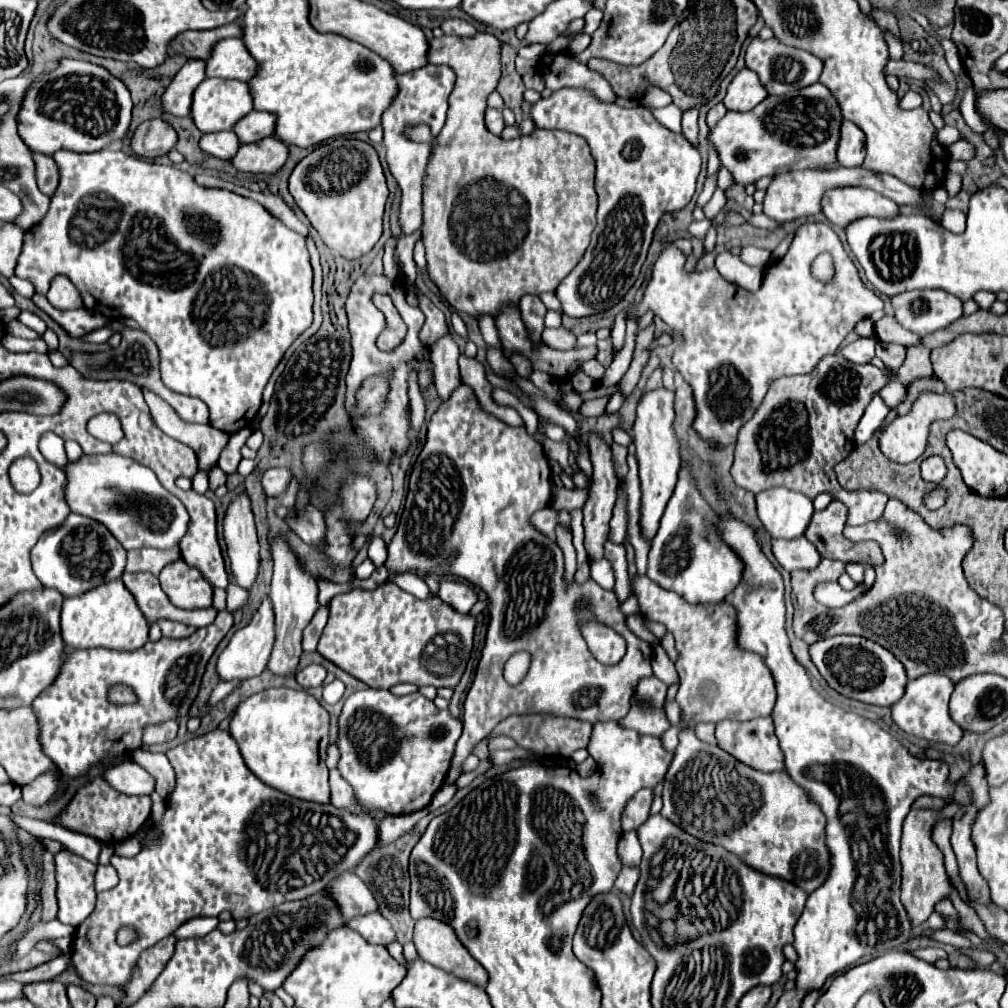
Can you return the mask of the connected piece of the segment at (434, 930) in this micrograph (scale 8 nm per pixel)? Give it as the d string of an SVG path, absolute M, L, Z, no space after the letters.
M421 918L415 922L415 934L413 934L413 944L417 948L417 954L422 960L435 964L455 976L469 982L475 982L475 985L485 987L487 984L487 972L483 970L483 966L479 966L479 962L469 954L469 950L459 942L455 930L435 918Z

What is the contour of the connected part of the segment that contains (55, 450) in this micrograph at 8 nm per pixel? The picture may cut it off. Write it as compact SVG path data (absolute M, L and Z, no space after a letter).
M45 434L39 442L39 448L41 448L41 454L55 466L59 468L67 468L69 460L67 460L67 454L65 454L64 440L61 440L59 436L55 434Z

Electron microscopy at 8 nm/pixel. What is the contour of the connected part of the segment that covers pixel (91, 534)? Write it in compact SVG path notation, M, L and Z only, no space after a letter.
M73 512L59 528L45 532L31 550L33 572L39 578L39 582L45 588L59 590L65 598L79 596L91 588L121 578L125 558L127 552L103 524Z

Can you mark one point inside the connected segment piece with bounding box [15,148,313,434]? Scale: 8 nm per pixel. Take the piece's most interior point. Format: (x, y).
(252, 286)

